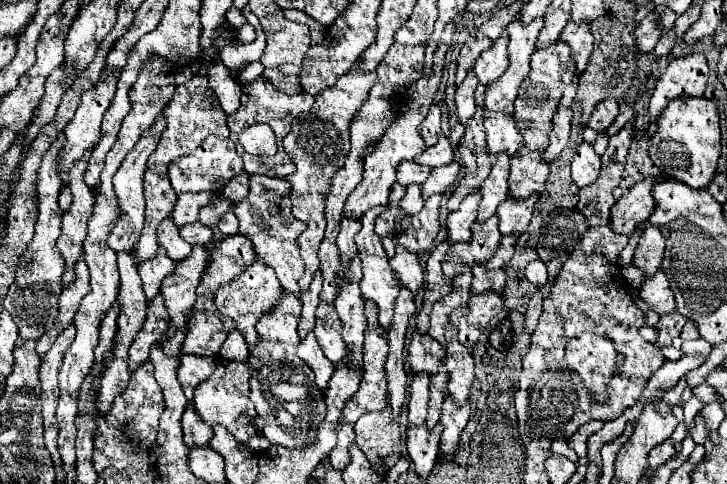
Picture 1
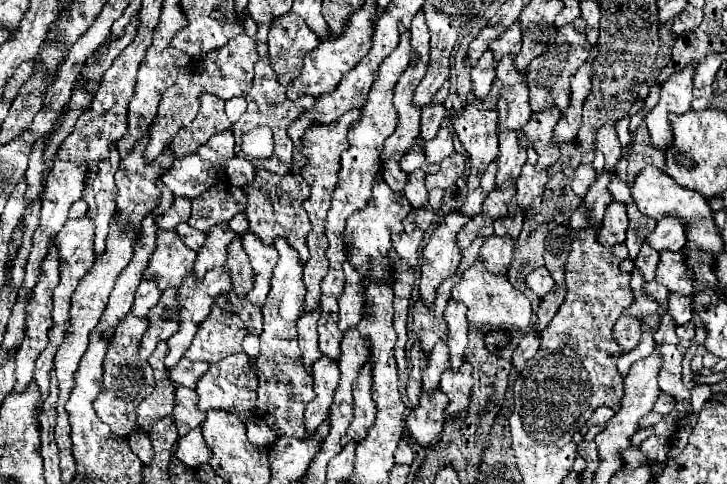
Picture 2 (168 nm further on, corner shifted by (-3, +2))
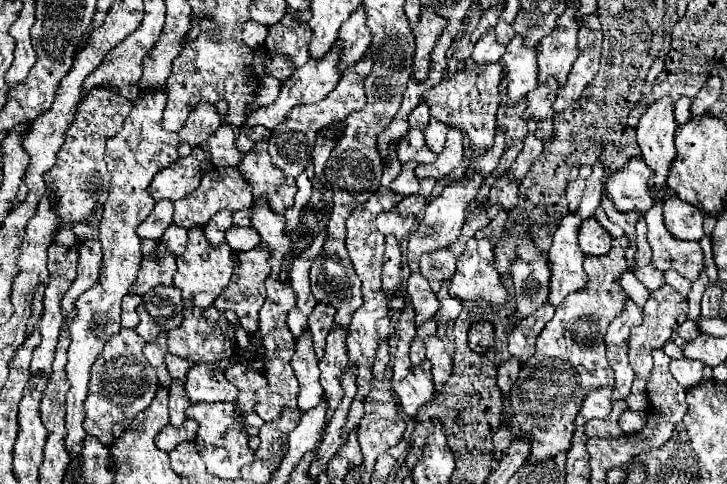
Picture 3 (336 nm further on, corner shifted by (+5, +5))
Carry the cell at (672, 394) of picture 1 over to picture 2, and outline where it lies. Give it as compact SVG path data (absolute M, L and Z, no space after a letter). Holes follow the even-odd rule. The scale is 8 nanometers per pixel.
M661 392L654 404L653 412L667 416L673 410L675 405L676 401L672 396Z

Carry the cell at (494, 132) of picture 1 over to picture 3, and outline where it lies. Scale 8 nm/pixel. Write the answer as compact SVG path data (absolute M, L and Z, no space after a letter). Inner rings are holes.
M515 35L507 45L507 51L501 59L505 65L507 97L511 103L525 99L537 87L537 67L535 67L535 49L523 47L523 39Z

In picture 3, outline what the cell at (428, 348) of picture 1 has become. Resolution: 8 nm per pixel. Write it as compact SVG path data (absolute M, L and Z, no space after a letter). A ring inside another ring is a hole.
M411 273L411 277L407 279L407 295L415 309L417 325L423 325L439 311L439 301L421 273Z

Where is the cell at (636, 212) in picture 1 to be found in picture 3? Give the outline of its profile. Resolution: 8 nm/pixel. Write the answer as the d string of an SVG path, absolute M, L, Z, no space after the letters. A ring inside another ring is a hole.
M589 217L583 221L583 227L579 229L579 247L587 255L603 255L611 247L611 235L599 225L595 217Z

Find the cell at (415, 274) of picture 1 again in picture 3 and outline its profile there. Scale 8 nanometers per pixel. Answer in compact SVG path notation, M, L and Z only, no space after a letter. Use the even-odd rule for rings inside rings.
M383 211L377 215L377 229L383 235L393 235L397 241L403 241L413 231L413 219L401 217L397 211Z

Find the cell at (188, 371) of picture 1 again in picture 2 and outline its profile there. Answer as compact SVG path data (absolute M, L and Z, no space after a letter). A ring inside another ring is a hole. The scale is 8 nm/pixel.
M183 358L183 362L179 362L179 366L173 366L169 370L169 378L175 384L187 386L187 388L195 388L197 380L205 374L205 370L209 368L207 362L191 362L187 358Z

